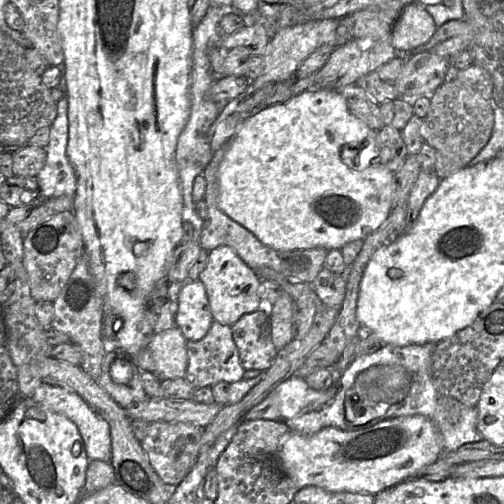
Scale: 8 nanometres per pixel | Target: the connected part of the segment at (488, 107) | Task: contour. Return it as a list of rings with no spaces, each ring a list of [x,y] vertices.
[[[458,79],[446,80],[432,95],[427,115],[423,118],[422,137],[436,153],[435,173],[443,180],[468,166],[488,143],[494,127],[493,104],[469,84]]]

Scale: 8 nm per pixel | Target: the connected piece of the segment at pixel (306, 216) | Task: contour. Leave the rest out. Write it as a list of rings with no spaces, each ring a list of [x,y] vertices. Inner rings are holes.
[[[330,89],[306,90],[292,97],[286,102],[277,103],[262,109],[258,109],[250,116],[243,119],[241,124],[238,126],[238,129],[236,130],[234,136],[229,140],[228,148],[226,150],[224,159],[219,168],[219,207],[227,216],[229,216],[231,219],[233,219],[234,221],[236,221],[237,223],[245,227],[247,230],[252,232],[257,237],[257,239],[265,246],[268,246],[278,251],[311,249],[315,247],[322,247],[327,250],[341,249],[348,242],[351,242],[354,240],[360,240],[360,239],[365,240],[369,235],[371,235],[378,228],[381,227],[381,225],[385,222],[385,220],[390,215],[391,210],[393,208],[395,173],[378,162],[377,135],[378,135],[378,132],[376,130],[369,128],[365,123],[363,123],[361,120],[359,120],[349,111],[345,98],[337,90],[330,90]]]

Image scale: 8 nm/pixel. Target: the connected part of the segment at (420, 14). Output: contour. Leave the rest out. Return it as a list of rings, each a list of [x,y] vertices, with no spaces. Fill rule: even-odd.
[[[414,2],[407,5],[395,21],[392,44],[399,52],[412,52],[427,43],[435,34],[437,25],[425,7]]]

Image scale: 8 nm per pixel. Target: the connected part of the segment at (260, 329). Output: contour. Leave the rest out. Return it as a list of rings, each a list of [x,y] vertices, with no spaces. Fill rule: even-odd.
[[[269,309],[244,314],[231,329],[243,368],[267,371],[279,352],[271,338]]]

